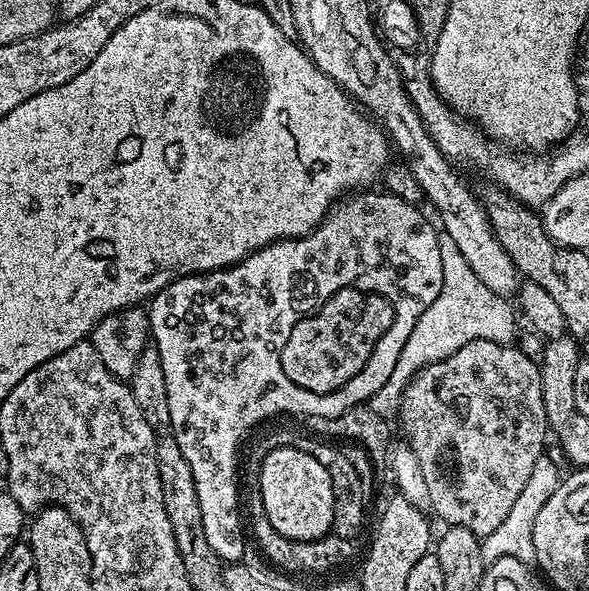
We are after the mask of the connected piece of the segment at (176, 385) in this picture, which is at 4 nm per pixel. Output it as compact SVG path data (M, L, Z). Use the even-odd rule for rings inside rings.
M360 189L355 193L345 194L336 200L312 234L303 235L297 239L280 239L276 243L267 243L262 249L252 251L240 263L235 263L233 267L224 267L221 271L210 271L202 275L183 275L181 279L176 279L170 285L166 285L156 295L153 295L146 307L148 326L150 328L151 342L158 349L158 357L162 357L162 373L166 373L166 394L170 400L170 434L178 441L178 449L182 449L182 457L190 461L190 473L194 473L194 489L198 489L198 505L202 505L202 529L206 529L206 541L210 541L210 549L218 553L218 557L225 564L239 563L245 558L244 555L244 535L246 539L246 523L242 518L242 499L238 494L238 459L236 454L240 451L240 438L251 429L255 423L260 423L263 419L268 419L271 415L305 415L305 420L312 420L314 417L338 417L338 413L346 413L346 409L367 404L386 385L390 378L394 365L398 365L398 356L402 353L403 346L406 345L410 333L414 333L414 325L430 305L442 293L442 249L438 249L438 227L435 222L431 223L418 208L412 203L407 203L400 195L383 195L376 189ZM343 287L357 287L363 291L373 291L382 297L386 297L392 303L394 309L394 321L390 332L390 351L377 349L370 353L370 361L350 381L346 381L342 392L334 393L310 393L310 389L302 389L302 385L294 385L286 373L282 373L282 345L286 345L286 337L290 337L290 329L300 319L301 315L309 314L316 310L319 304L325 303L329 295L338 293L338 289Z

